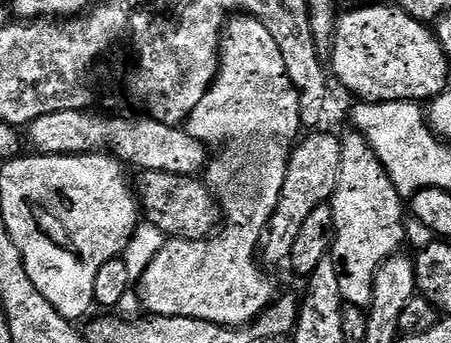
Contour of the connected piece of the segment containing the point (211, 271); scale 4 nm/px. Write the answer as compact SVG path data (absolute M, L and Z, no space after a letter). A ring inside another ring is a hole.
M232 16L227 19L220 35L218 69L212 85L202 100L198 100L198 108L190 112L186 129L190 136L194 136L194 140L203 142L215 151L203 171L202 181L216 200L222 225L211 238L197 242L168 238L162 252L150 260L150 268L146 268L144 275L138 279L138 302L152 316L194 316L194 320L210 320L223 326L246 326L260 317L278 294L271 280L256 264L261 238L274 216L279 193L286 179L288 159L302 134L300 93L286 72L286 60L282 60L282 52L274 36L270 36L266 24L260 19L251 16Z

